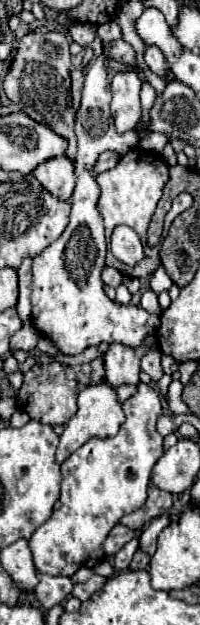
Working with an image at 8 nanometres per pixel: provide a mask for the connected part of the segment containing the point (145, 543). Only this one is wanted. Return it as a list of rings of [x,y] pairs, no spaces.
[[[160,515],[158,519],[154,519],[140,535],[140,549],[146,553],[146,555],[154,555],[154,549],[156,549],[156,537],[160,535],[160,531],[168,525],[170,519],[176,519],[176,515]]]

